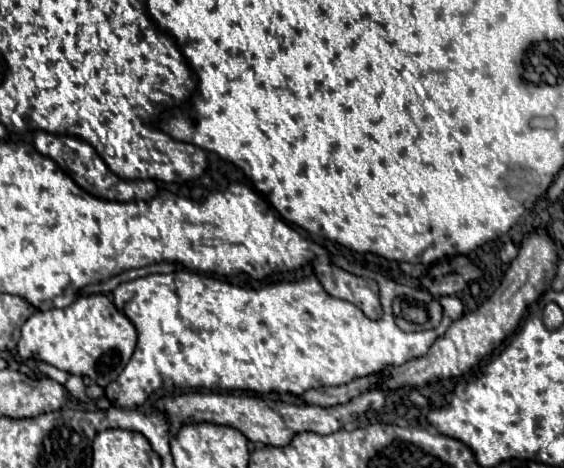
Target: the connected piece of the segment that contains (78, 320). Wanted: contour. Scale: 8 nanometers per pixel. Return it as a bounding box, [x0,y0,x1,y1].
[17,294,137,386]

